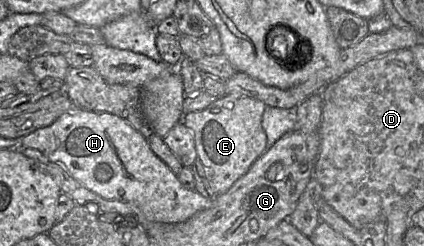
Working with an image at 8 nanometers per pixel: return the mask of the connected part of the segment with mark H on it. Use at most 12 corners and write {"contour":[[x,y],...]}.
{"contour":[[108,112],[62,114],[23,137],[88,190],[151,222],[214,200],[186,189]]}

